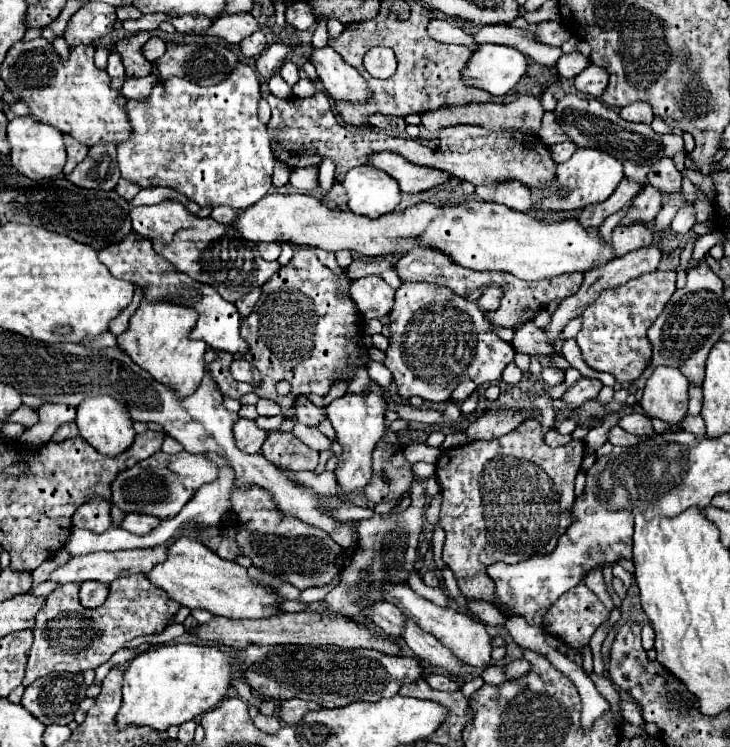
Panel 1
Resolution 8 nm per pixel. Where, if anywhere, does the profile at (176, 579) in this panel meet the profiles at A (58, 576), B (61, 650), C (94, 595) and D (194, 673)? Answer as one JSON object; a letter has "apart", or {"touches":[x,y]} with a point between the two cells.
{"A":{"touches":[161,561]},"B":{"touches":[162,589]},"C":"apart","D":"apart"}

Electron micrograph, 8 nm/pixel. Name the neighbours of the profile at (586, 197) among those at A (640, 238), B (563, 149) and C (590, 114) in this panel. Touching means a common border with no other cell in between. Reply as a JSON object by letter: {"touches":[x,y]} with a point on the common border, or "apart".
{"A":"apart","B":{"touches":[569,157]},"C":{"touches":[609,154]}}

